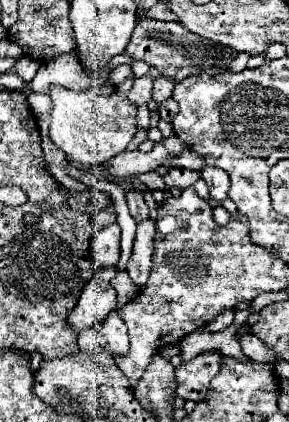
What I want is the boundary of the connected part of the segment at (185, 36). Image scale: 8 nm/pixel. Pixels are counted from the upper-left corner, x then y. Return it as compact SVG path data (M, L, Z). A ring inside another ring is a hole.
M139 17L133 37L125 49L133 61L145 61L153 69L161 71L163 77L171 79L173 83L181 83L189 75L221 75L227 73L227 63L237 57L231 47L223 47L219 43L211 43L187 31L181 23L175 21L159 21L149 17Z

